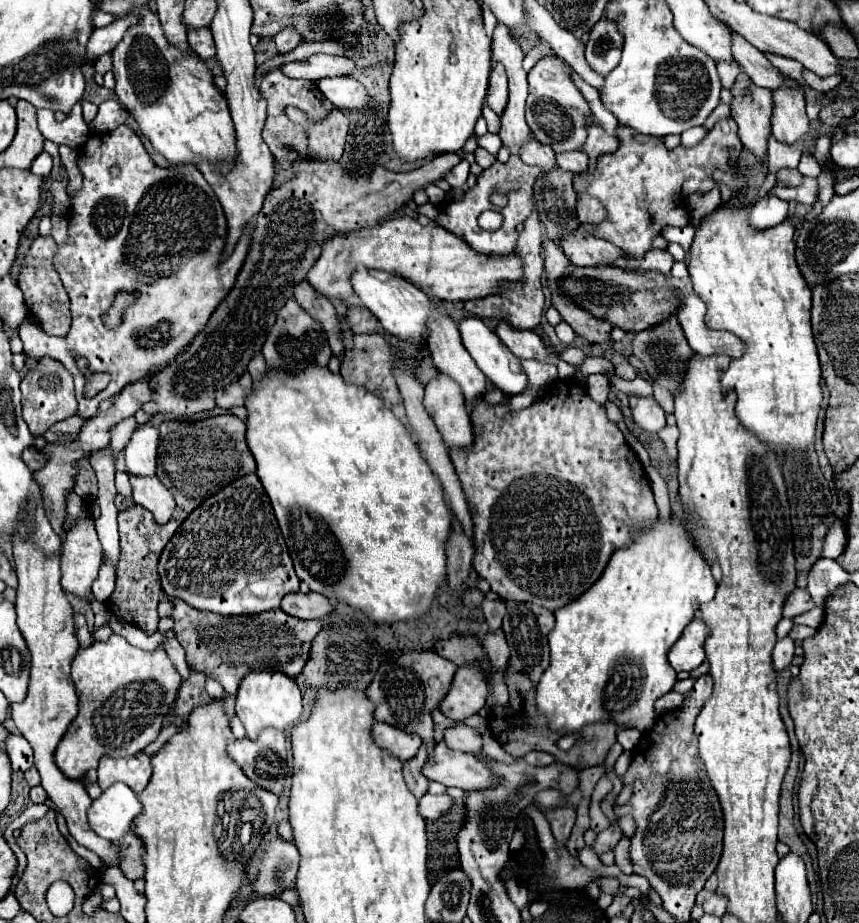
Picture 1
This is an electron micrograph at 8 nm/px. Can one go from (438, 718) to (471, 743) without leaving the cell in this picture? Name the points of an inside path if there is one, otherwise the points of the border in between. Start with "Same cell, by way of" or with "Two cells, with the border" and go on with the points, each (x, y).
Two cells, with the border (442, 741), (443, 732), (447, 728), (450, 728), (454, 724), (454, 722)

